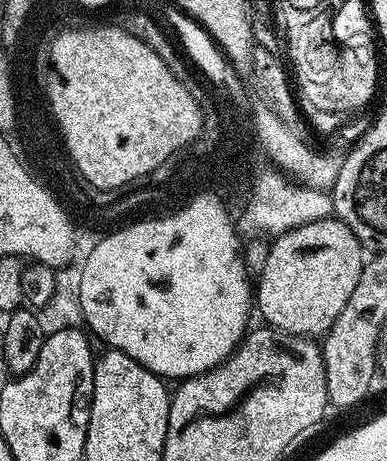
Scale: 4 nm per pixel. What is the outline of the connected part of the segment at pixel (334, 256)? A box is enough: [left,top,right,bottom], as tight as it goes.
[257,218,365,337]

